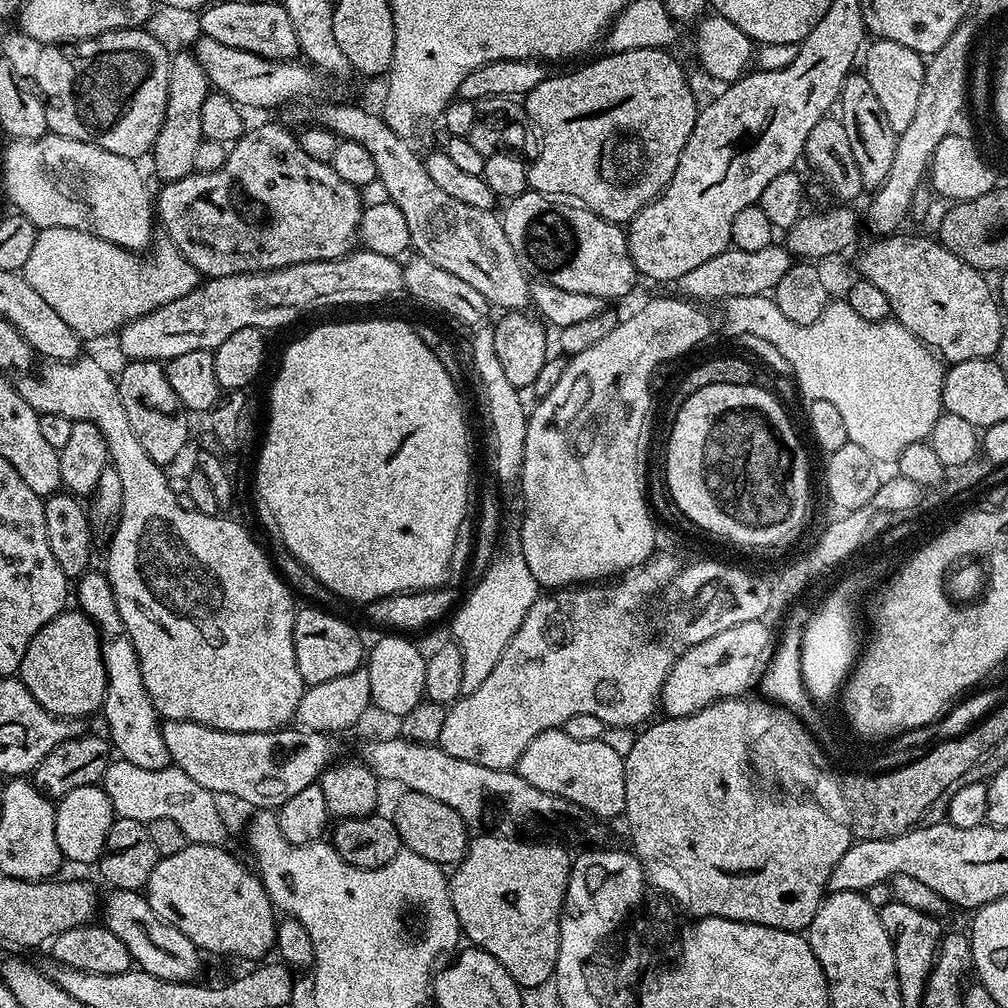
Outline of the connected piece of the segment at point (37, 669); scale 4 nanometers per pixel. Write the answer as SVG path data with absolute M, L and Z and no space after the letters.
M65 610L58 613L34 638L30 638L30 646L26 646L26 658L22 658L18 678L34 694L34 698L47 712L55 716L67 716L69 718L88 718L91 712L99 713L104 707L104 695L106 694L106 666L102 658L102 646L100 635L94 626L94 622L85 612L79 610Z

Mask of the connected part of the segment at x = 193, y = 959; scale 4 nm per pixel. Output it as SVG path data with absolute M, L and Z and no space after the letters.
M117 888L109 891L109 896L102 900L103 927L106 927L130 950L135 967L141 972L154 974L154 978L173 980L179 984L195 981L200 972L202 953L199 948L182 934L170 922L158 918L150 906L147 895L143 891L131 892Z

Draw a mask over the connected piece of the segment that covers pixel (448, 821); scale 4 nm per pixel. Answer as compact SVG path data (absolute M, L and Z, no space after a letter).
M405 791L403 795L396 804L396 816L394 815L401 845L407 851L441 866L459 864L468 849L469 825L465 824L455 810L446 806L446 802L438 802L438 798L426 798L426 794L410 791Z

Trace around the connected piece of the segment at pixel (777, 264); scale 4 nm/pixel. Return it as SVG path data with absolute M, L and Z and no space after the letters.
M776 242L766 246L766 250L738 250L729 246L722 254L714 254L714 258L682 274L678 288L681 288L679 291L685 297L696 302L704 302L700 300L723 302L730 298L762 296L776 289L778 281L782 279L782 274L790 270L793 262L793 254Z

